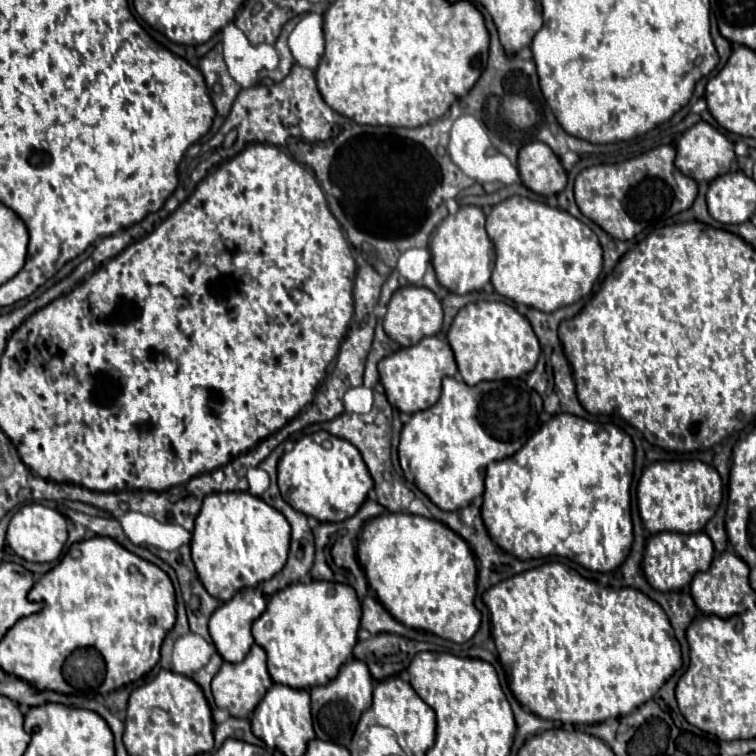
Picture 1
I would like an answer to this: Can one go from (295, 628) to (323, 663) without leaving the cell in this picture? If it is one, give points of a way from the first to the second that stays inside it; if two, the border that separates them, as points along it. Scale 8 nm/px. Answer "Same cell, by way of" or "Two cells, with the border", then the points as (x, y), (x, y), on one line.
Same cell, by way of (323, 652)

